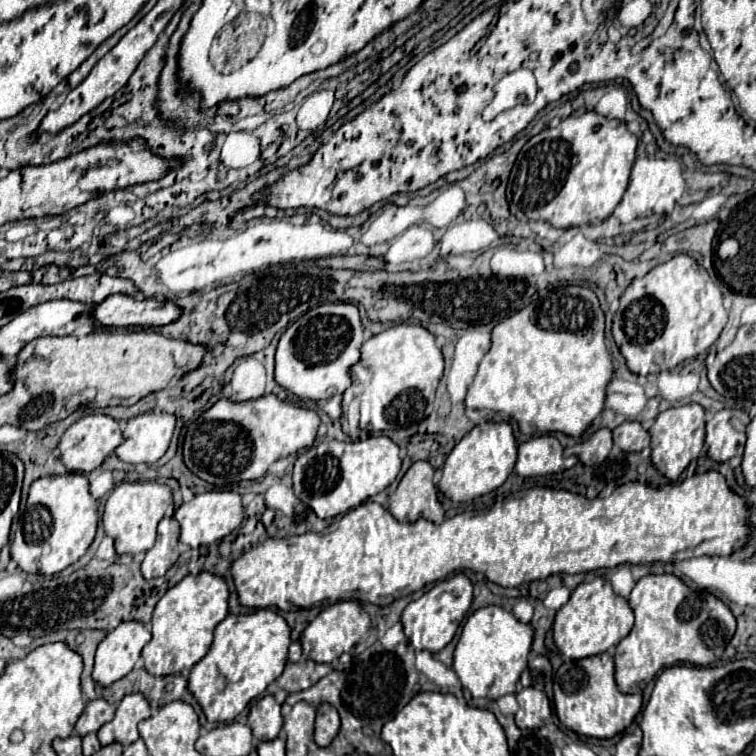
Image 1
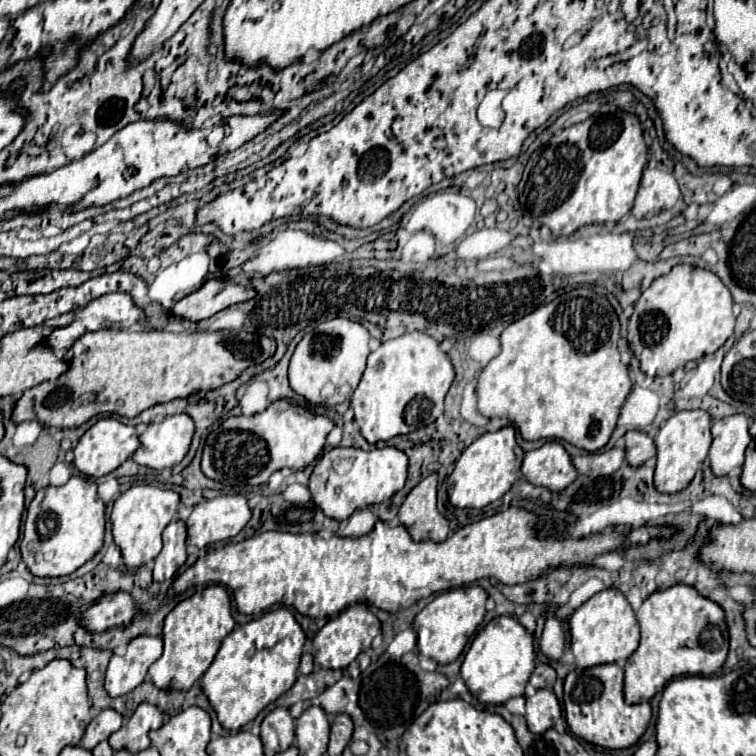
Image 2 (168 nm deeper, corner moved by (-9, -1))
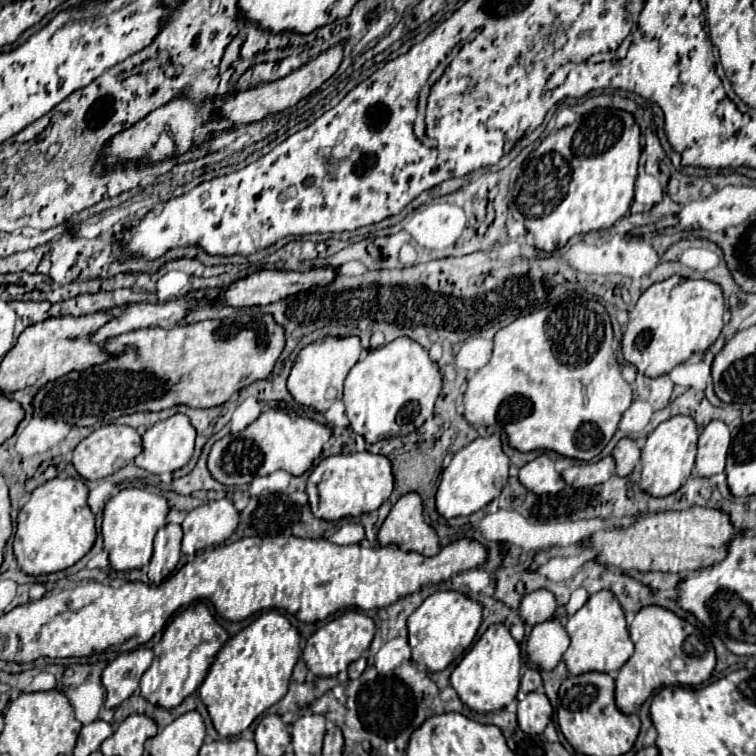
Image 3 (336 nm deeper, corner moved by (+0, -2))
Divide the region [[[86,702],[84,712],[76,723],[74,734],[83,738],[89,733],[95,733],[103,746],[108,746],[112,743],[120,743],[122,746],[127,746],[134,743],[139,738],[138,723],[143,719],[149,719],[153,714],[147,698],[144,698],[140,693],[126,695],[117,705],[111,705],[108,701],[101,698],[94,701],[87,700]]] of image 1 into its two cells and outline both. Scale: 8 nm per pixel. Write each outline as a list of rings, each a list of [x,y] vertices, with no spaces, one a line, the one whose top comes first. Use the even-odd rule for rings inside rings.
[[[131,693],[123,697],[116,705],[114,719],[97,731],[101,745],[108,746],[120,743],[122,746],[130,745],[139,738],[138,723],[149,719],[153,711],[147,698],[140,693]]]
[[[98,698],[94,701],[87,700],[86,702],[84,712],[80,715],[74,732],[76,736],[81,738],[89,735],[89,733],[97,734],[97,731],[102,726],[107,725],[114,719],[116,711],[116,705],[111,705],[105,699]]]

